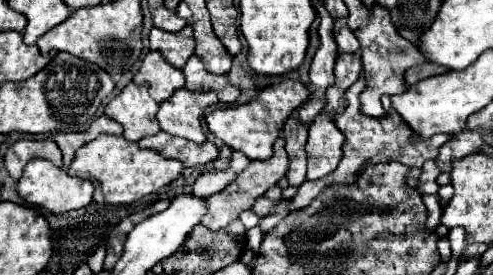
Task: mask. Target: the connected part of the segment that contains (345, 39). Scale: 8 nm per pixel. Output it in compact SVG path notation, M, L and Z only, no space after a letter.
M345 17L335 21L333 35L335 35L335 41L337 41L337 51L339 53L357 53L359 51L359 41L353 35L353 31L347 27L347 19Z

